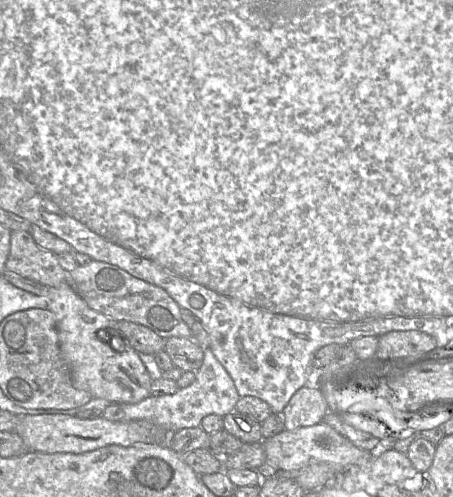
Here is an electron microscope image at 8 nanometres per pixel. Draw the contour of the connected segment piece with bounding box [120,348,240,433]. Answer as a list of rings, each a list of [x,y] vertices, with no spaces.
[[[206,348],[202,364],[195,371],[195,380],[188,387],[178,389],[172,395],[149,396],[135,404],[120,405],[125,421],[145,420],[166,432],[173,433],[181,429],[199,427],[202,419],[210,414],[224,417],[235,410],[239,398],[240,395],[231,376],[211,349]]]

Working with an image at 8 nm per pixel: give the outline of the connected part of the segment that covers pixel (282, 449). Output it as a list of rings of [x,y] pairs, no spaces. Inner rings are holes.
[[[323,421],[312,425],[303,426],[294,430],[283,430],[261,441],[266,461],[278,470],[299,470],[309,464],[327,462],[336,466],[337,473],[356,464],[365,464],[372,455],[370,451],[360,449],[353,445],[347,438],[339,434]]]

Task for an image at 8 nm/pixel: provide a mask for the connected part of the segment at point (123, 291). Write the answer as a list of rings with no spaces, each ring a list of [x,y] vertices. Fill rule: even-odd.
[[[91,259],[68,273],[67,283],[89,308],[110,319],[143,325],[163,339],[191,338],[191,330],[181,318],[180,307],[165,290],[136,278],[115,265]]]

